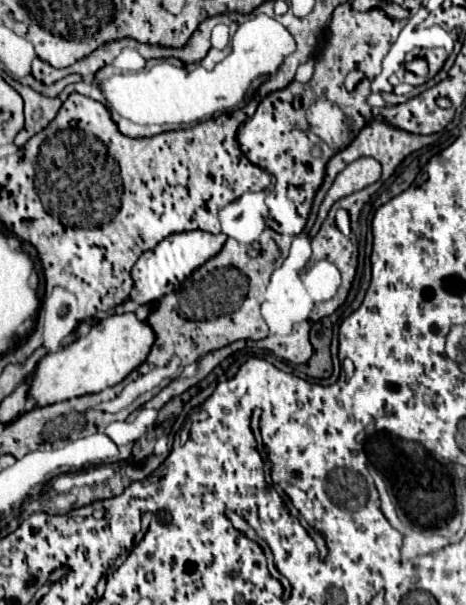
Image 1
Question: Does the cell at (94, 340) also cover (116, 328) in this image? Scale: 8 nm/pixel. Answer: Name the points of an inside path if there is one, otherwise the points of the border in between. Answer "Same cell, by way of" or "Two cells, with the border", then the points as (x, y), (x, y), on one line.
Same cell, by way of (105, 339)

